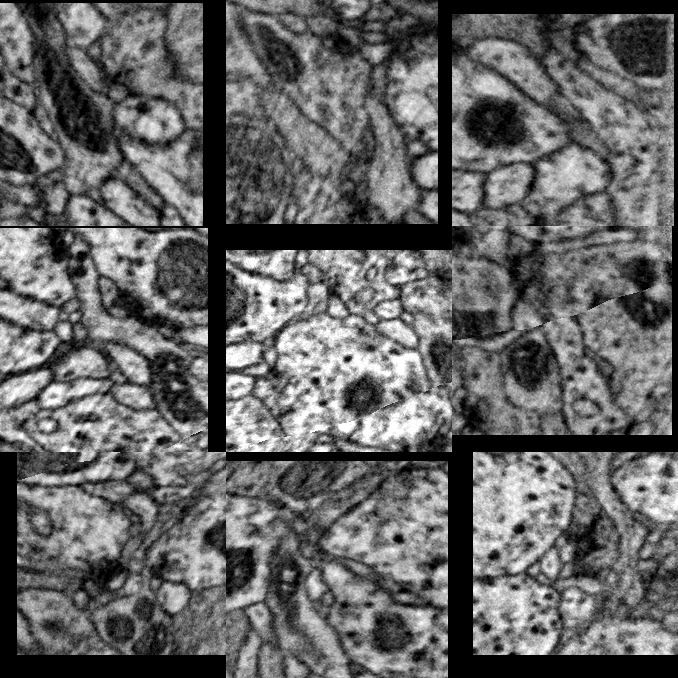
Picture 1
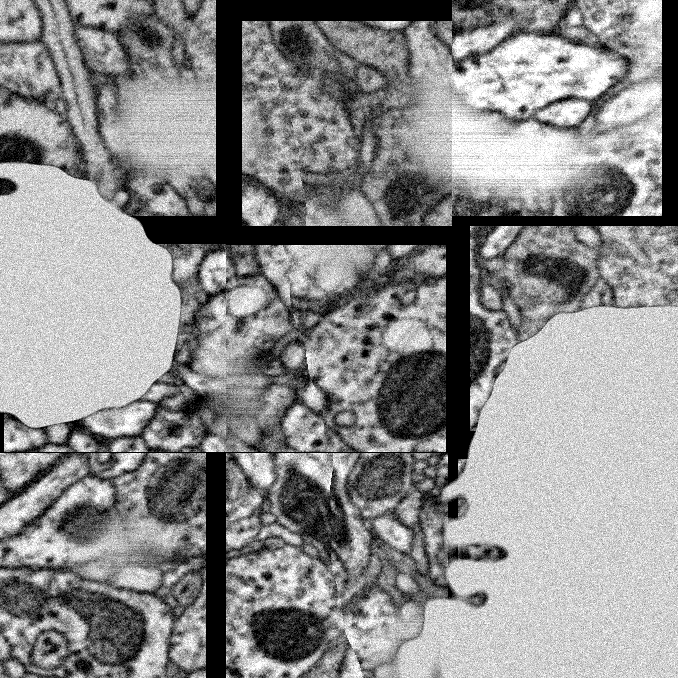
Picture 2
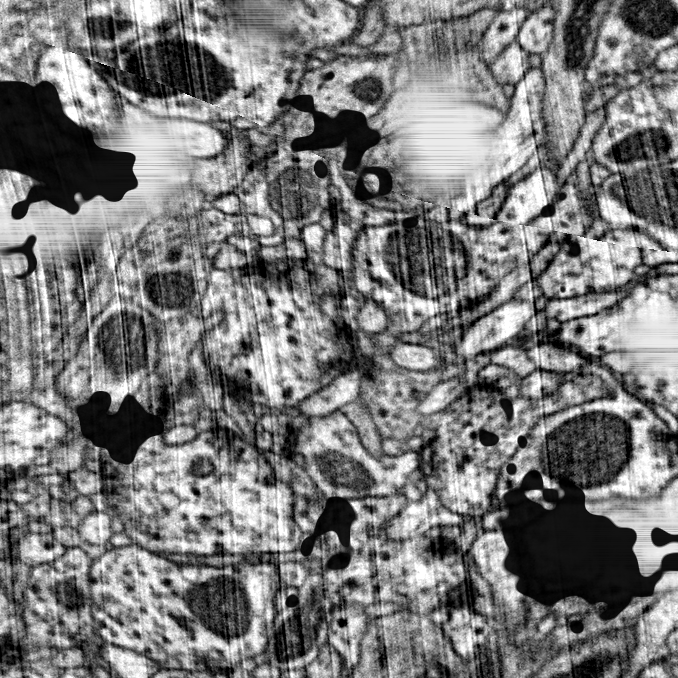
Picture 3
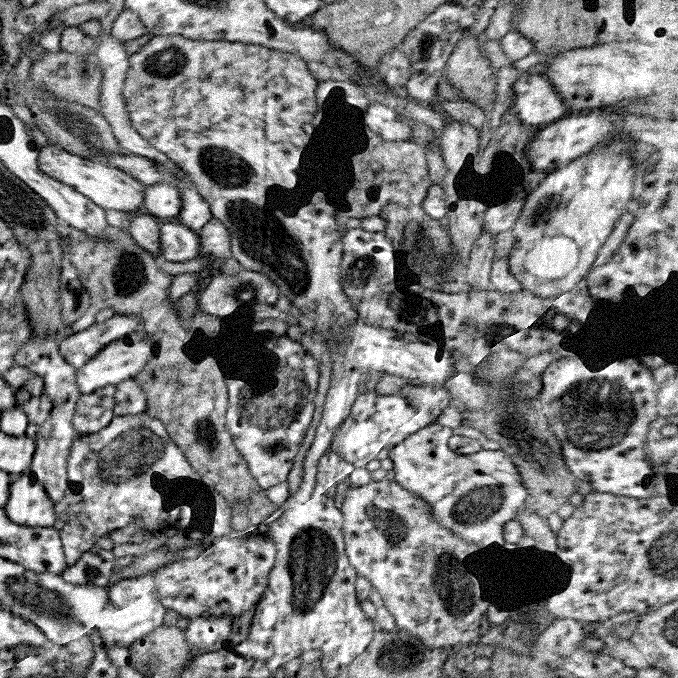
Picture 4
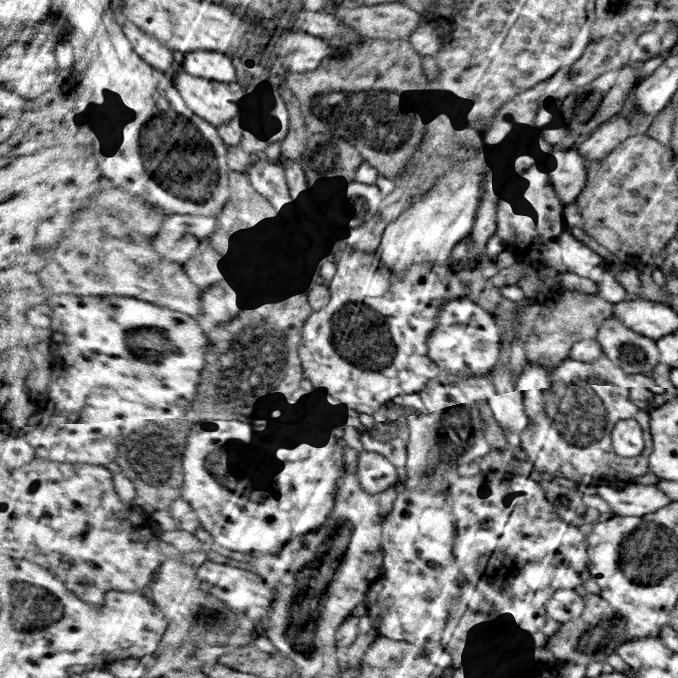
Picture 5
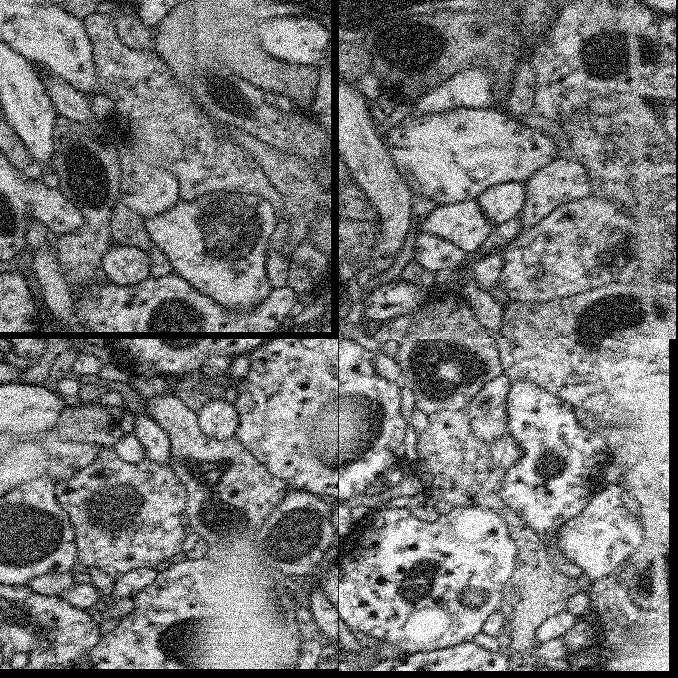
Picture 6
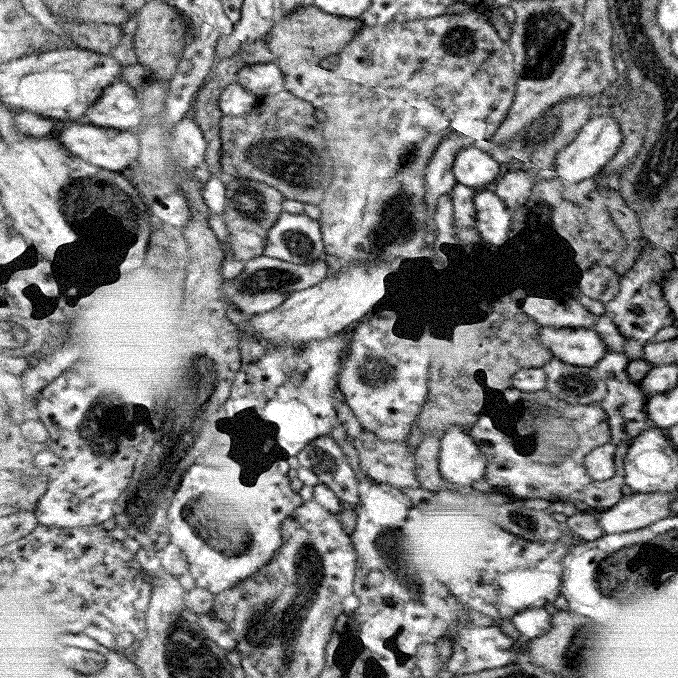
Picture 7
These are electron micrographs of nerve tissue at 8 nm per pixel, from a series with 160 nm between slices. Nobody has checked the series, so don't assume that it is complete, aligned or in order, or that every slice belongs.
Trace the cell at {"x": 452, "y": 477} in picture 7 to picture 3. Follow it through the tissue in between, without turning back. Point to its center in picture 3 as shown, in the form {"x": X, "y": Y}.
{"x": 490, "y": 333}

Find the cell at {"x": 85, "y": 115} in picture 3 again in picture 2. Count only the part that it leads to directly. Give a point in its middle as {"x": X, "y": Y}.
{"x": 626, "y": 108}

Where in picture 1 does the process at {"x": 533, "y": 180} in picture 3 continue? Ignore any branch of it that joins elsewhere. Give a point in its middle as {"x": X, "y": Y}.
{"x": 120, "y": 198}

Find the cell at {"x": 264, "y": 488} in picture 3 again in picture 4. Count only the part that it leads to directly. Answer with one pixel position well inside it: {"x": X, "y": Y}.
{"x": 469, "y": 495}

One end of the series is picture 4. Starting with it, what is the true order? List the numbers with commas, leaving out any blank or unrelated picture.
4, 7, 5, 2, 6, 1, 3

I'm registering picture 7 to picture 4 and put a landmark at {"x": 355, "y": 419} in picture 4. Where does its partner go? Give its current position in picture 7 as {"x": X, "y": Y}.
{"x": 290, "y": 401}

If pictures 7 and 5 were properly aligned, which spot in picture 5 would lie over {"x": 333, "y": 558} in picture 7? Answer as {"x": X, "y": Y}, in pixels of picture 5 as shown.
{"x": 369, "y": 521}

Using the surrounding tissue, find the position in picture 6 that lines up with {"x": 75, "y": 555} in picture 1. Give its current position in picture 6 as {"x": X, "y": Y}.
{"x": 26, "y": 659}

